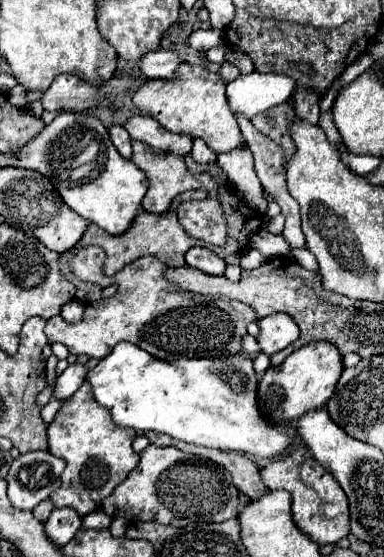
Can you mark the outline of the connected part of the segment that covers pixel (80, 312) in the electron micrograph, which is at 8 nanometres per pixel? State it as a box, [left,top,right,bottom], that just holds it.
[60,300,84,324]

